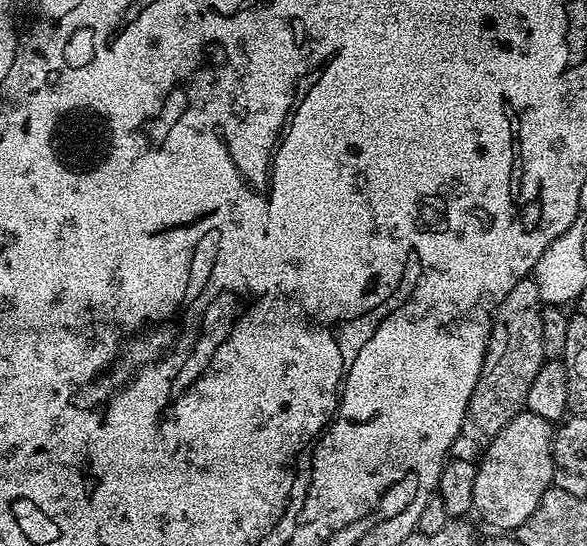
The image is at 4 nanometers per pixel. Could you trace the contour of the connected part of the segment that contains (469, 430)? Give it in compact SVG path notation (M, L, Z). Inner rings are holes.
M532 276L517 281L515 287L507 291L503 303L499 303L497 312L493 314L479 383L475 383L475 391L471 391L459 435L455 435L453 440L451 453L456 460L476 462L491 439L495 439L495 435L499 435L499 431L503 431L503 427L507 427L507 423L525 409L527 391L531 391L531 383L535 375L539 375L539 367L547 360L543 351L542 308L539 290Z

